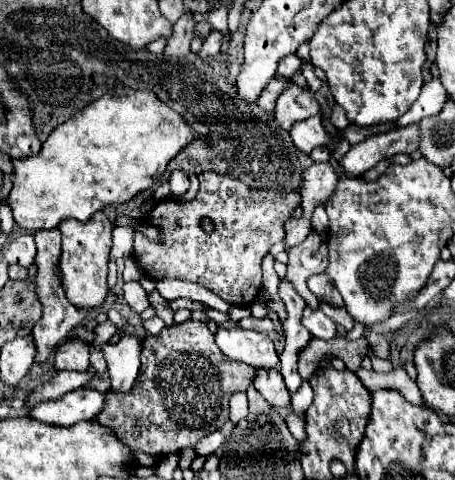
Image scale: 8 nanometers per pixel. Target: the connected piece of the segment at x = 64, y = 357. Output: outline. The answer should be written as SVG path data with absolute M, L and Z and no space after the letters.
M79 336L67 338L55 350L55 368L57 370L73 370L73 368L89 368L89 348L91 344L81 340Z

